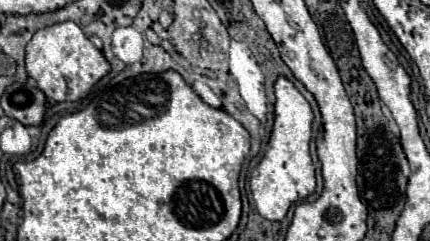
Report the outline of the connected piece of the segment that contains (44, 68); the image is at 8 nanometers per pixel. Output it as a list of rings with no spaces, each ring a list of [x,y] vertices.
[[[64,21],[52,27],[38,29],[30,43],[26,45],[26,73],[44,91],[48,99],[54,101],[78,101],[88,95],[88,91],[110,71],[110,63],[104,53],[92,45],[84,31],[72,23]]]

